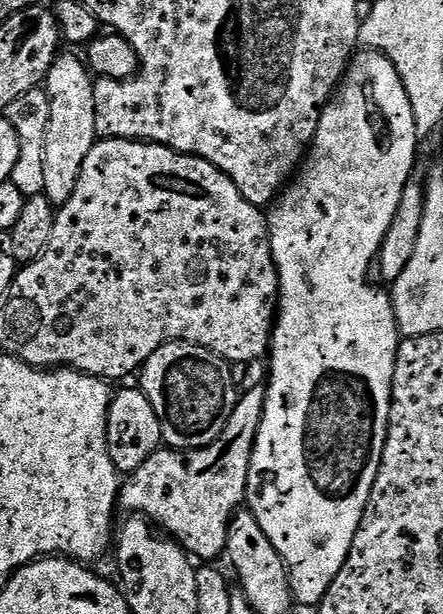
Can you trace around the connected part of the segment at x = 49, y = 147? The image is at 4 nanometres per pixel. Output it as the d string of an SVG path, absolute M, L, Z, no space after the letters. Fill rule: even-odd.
M78 56L53 57L50 72L44 81L44 91L50 98L50 121L44 146L45 195L55 206L65 204L78 181L84 158L96 143L96 110L94 109L94 86L96 80L87 67L87 61Z

